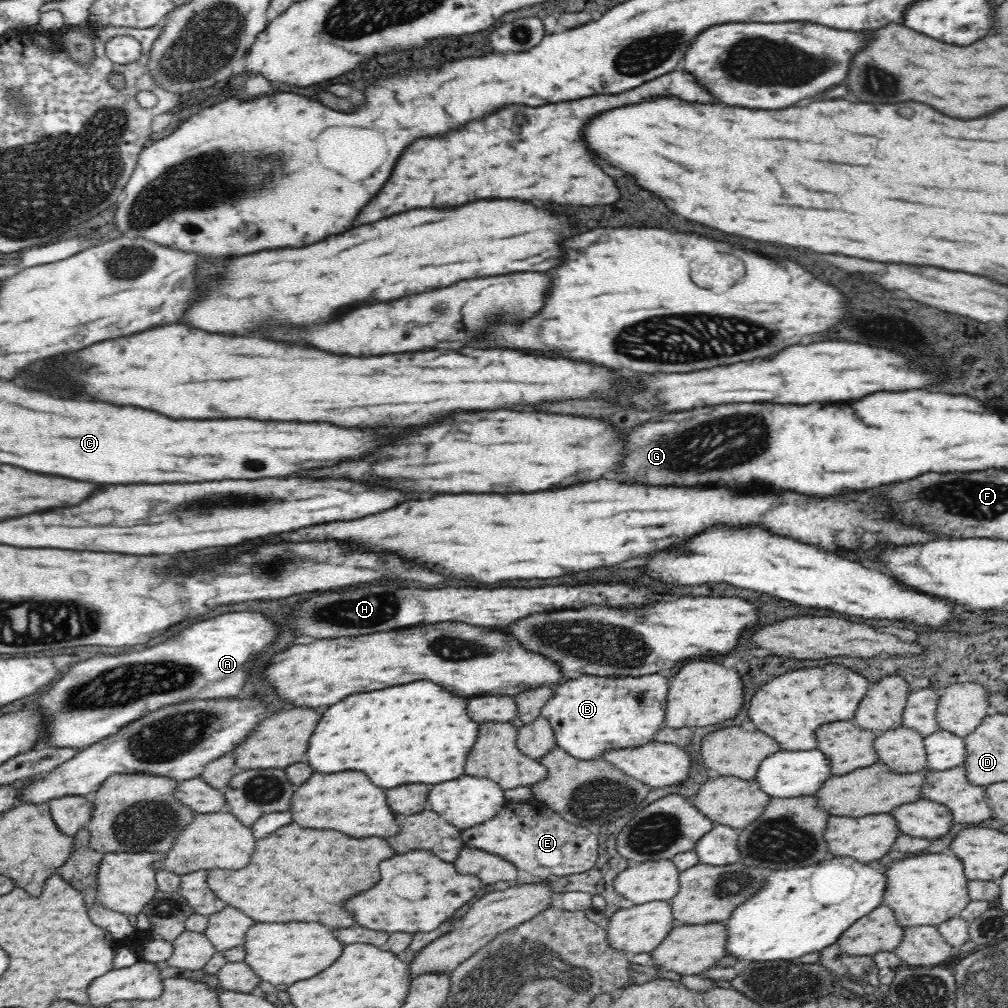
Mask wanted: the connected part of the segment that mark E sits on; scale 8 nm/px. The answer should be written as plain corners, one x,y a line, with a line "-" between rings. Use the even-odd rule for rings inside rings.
509,801
501,810
500,814
491,818
490,821
467,828
461,831
461,837
466,847
480,849
496,854
515,864
518,870
546,878
549,874
556,876
568,876
571,874
586,872
590,870
598,860
598,837
590,832
588,827
572,824
564,820
557,812
554,812
546,804
537,801
516,802

